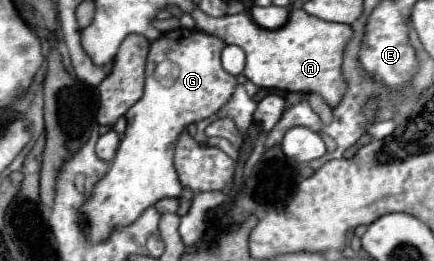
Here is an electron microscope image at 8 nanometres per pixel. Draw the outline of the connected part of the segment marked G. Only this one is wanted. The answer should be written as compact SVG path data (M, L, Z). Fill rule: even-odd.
M197 29L167 31L151 43L143 97L125 113L127 131L111 169L95 185L91 199L83 205L91 241L103 241L117 225L133 223L147 207L161 199L181 197L183 187L173 167L177 139L189 125L215 115L233 97L237 87L237 77L227 73L221 65L223 49L223 39ZM161 65L169 69L167 73L171 77L157 77L157 71L163 69Z

